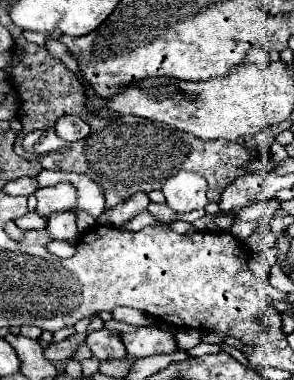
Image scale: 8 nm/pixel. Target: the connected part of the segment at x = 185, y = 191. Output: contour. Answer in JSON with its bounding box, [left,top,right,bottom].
[162,171,208,213]

